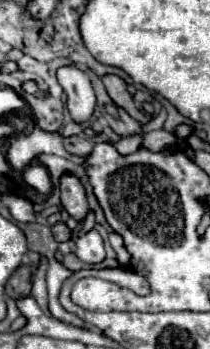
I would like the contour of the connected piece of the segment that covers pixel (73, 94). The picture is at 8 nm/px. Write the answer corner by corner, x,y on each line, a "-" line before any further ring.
61,67
57,71
57,79
67,93
67,109
73,121
87,121
95,111
95,93
89,83
89,77
77,67

